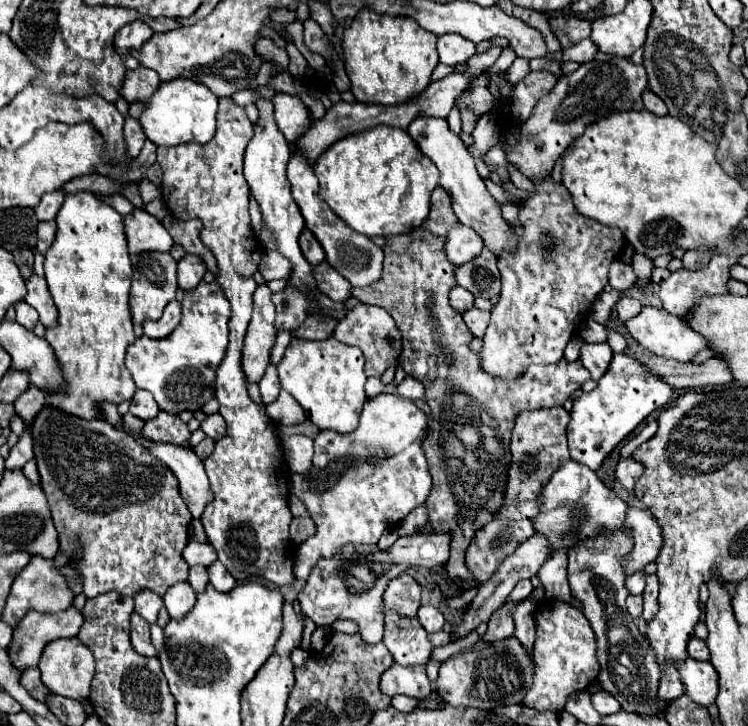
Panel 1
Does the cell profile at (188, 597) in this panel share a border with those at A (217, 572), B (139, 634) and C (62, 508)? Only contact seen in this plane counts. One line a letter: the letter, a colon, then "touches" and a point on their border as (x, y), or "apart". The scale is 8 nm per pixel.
A: apart
B: apart
C: touches (172, 586)

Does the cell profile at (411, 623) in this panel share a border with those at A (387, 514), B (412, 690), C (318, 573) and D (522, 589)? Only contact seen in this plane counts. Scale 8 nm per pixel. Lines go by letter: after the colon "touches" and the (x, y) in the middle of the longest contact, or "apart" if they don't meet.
A: apart
B: touches (409, 664)
C: touches (383, 626)
D: apart

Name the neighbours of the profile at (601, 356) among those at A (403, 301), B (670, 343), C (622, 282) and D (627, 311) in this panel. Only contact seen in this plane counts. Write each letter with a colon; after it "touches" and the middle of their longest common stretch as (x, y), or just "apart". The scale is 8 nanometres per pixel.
A: touches (585, 368)
B: apart
C: apart
D: apart

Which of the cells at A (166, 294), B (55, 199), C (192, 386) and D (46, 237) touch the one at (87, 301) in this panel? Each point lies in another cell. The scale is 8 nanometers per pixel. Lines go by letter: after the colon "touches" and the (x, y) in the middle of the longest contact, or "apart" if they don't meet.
A: touches (130, 289)
B: touches (60, 207)
C: touches (127, 368)
D: touches (55, 236)

